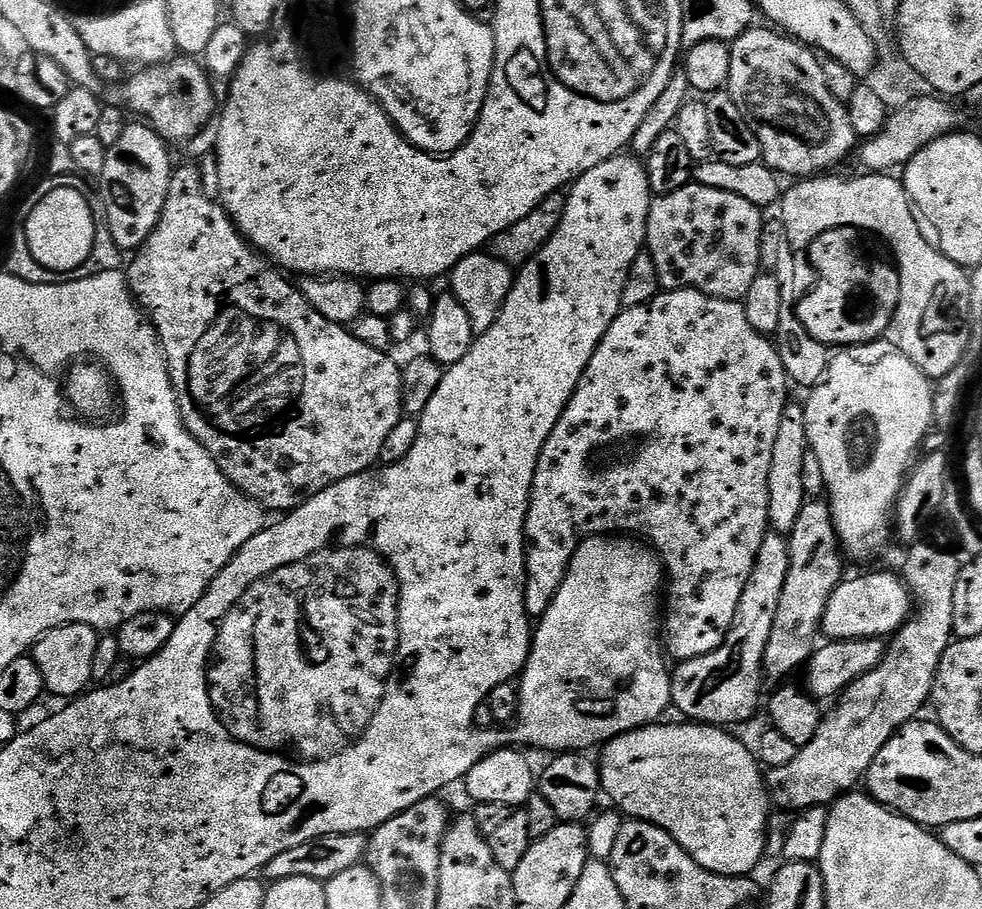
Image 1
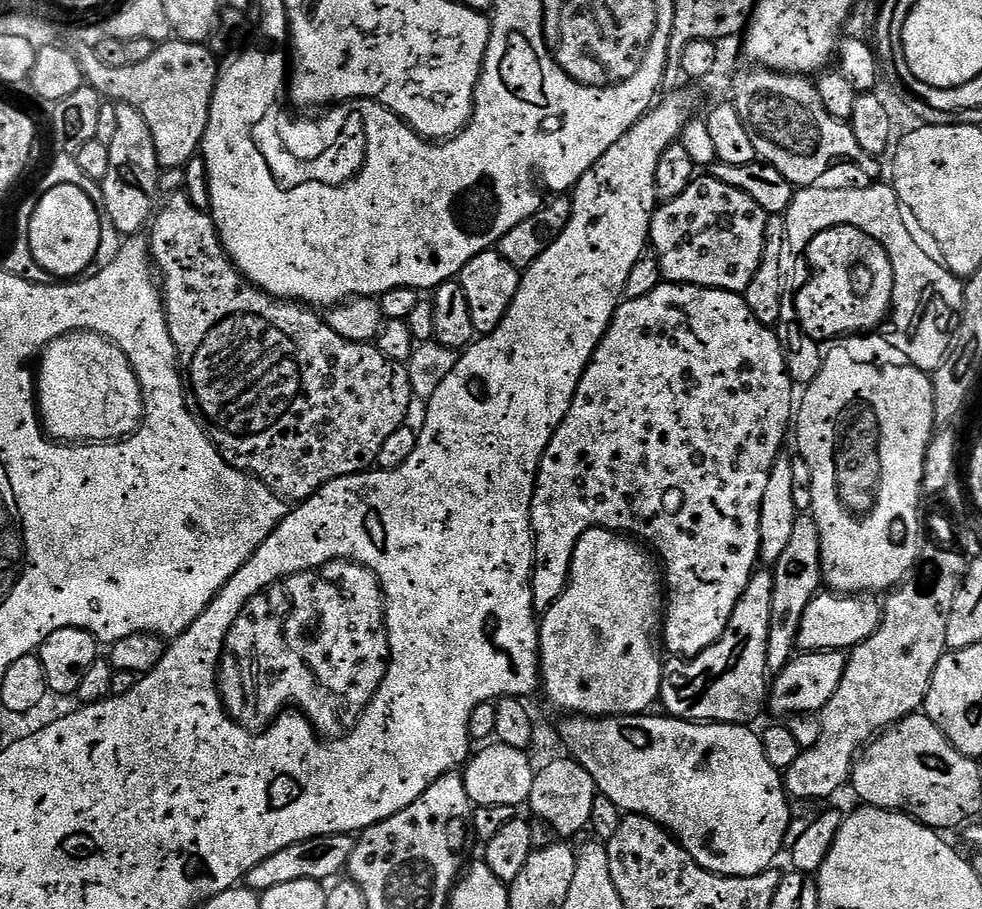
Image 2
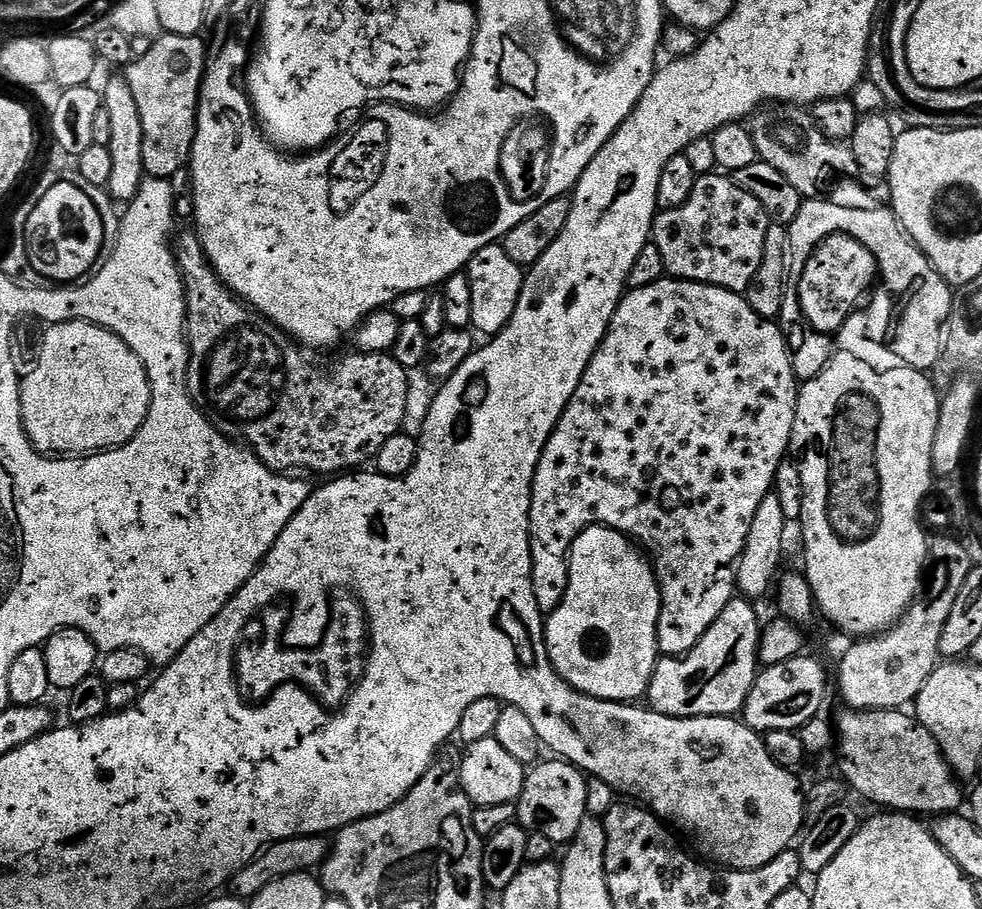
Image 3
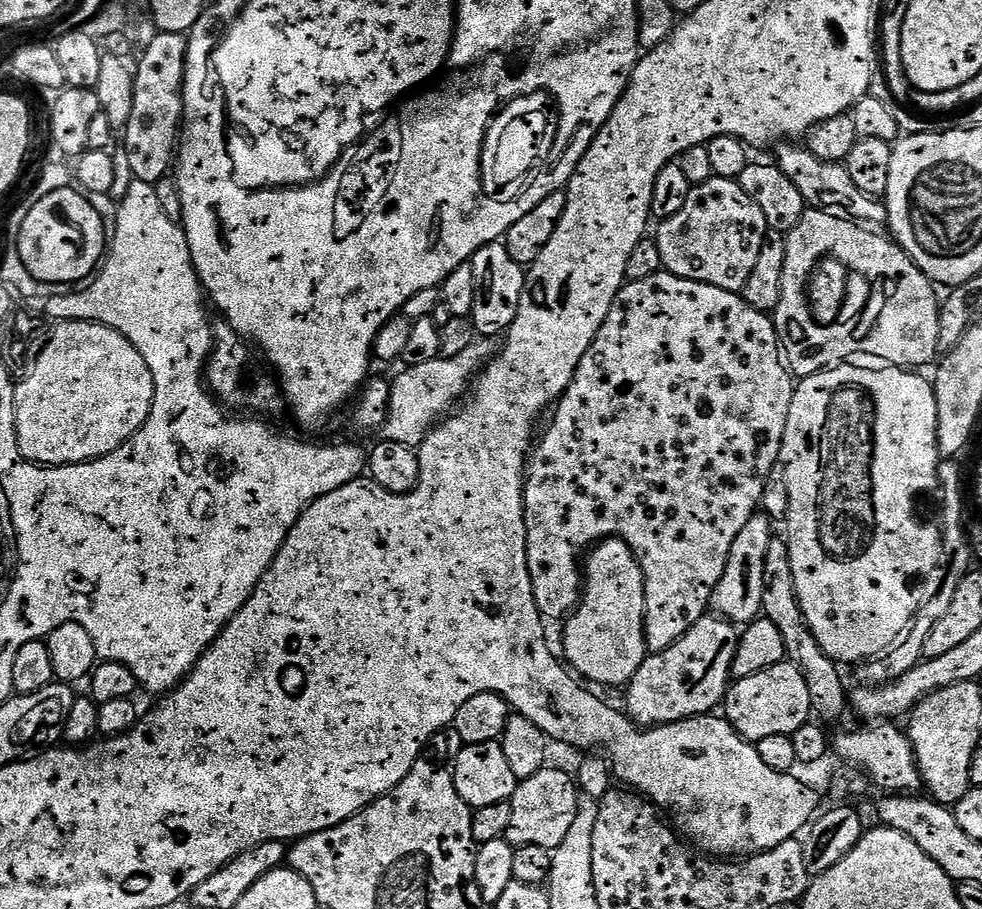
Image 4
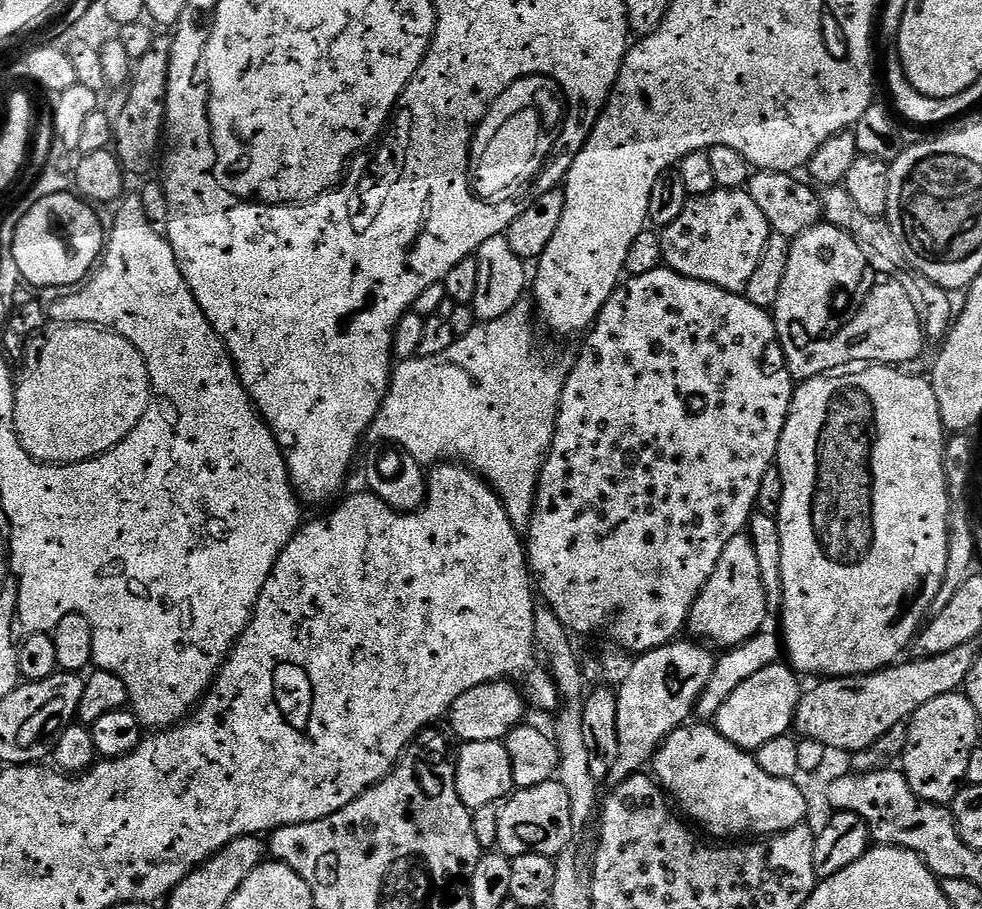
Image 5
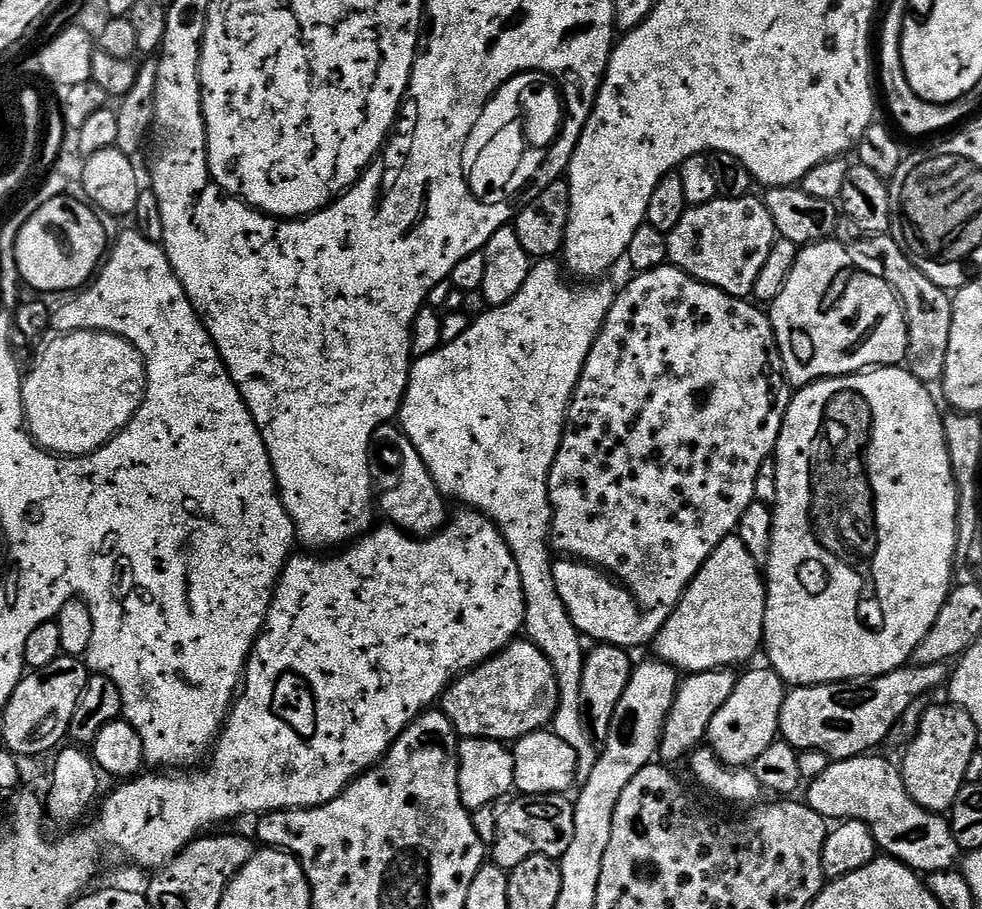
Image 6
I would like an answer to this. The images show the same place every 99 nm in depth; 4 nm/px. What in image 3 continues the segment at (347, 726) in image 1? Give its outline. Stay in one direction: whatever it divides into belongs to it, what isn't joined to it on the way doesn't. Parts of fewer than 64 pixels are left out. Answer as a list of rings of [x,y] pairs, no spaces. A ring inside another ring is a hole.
[[[359,599],[335,601],[332,604],[332,619],[328,626],[328,633],[317,648],[290,648],[286,646],[286,629],[288,627],[289,609],[284,606],[263,608],[242,630],[240,644],[236,648],[236,684],[240,694],[248,702],[263,702],[273,696],[283,684],[298,684],[311,692],[325,708],[339,709],[348,703],[357,684],[364,676],[364,666],[368,663],[370,637],[368,634],[368,615],[360,606]]]

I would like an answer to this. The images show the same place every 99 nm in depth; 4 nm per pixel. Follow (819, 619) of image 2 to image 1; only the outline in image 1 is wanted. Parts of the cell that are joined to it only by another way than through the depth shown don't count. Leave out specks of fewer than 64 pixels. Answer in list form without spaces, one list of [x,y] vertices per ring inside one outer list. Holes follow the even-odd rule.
[[[868,572],[865,576],[856,576],[841,580],[839,586],[830,594],[830,602],[826,606],[826,614],[822,625],[822,632],[829,641],[834,640],[871,640],[873,638],[891,637],[914,611],[914,601],[907,584],[899,575],[892,572]]]

